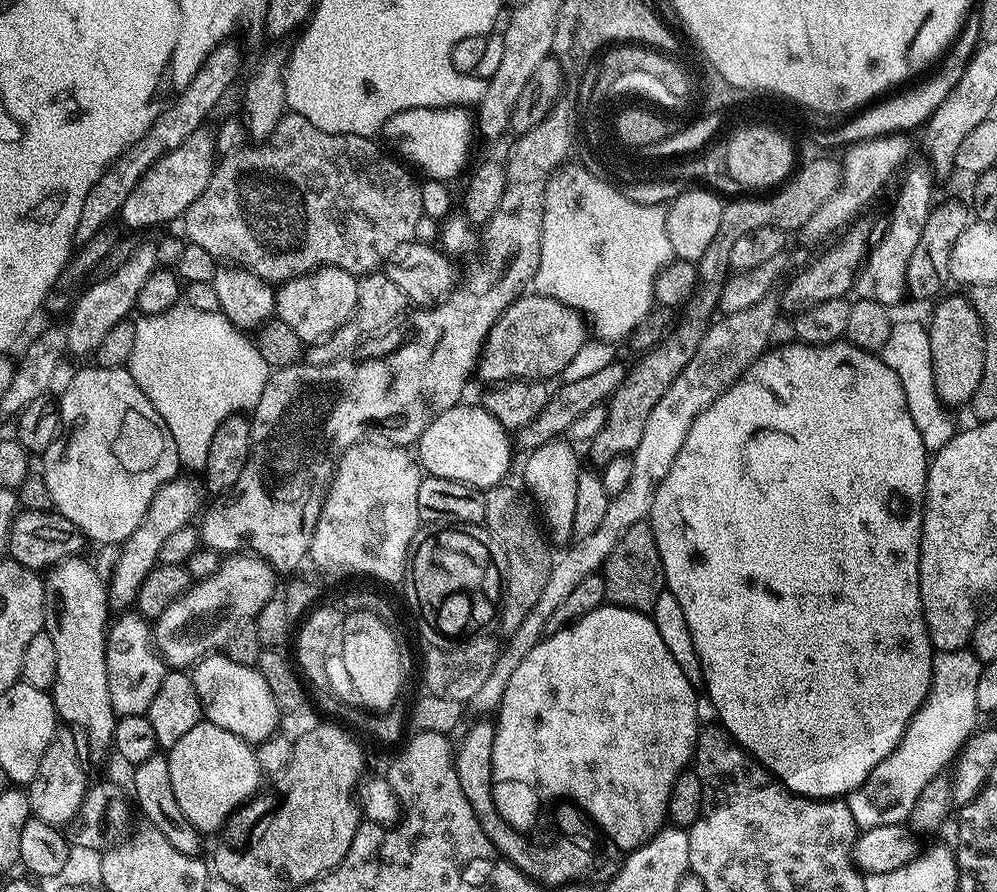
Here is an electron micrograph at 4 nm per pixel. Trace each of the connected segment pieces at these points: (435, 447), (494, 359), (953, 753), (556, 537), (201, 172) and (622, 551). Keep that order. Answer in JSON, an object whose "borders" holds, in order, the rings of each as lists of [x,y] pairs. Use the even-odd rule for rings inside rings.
{"borders":[[[[461,402],[450,410],[438,414],[432,419],[430,426],[426,426],[426,430],[420,435],[418,441],[418,449],[420,448],[418,464],[427,475],[450,478],[450,482],[462,482],[477,490],[487,490],[495,484],[505,483],[507,476],[504,475],[512,468],[512,446],[514,447],[514,444],[512,440],[508,441],[508,436],[510,436],[509,429],[503,428],[498,418],[489,414],[487,408],[483,406],[475,408],[472,404]]],[[[528,295],[513,300],[484,339],[478,376],[480,372],[488,386],[499,386],[510,380],[551,381],[551,376],[559,377],[586,343],[586,322],[579,313],[549,296]]],[[[968,648],[933,655],[930,690],[906,728],[906,734],[902,734],[898,746],[886,758],[882,758],[874,770],[870,770],[866,782],[862,782],[862,786],[849,792],[846,797],[857,829],[903,825],[910,810],[914,810],[914,802],[918,802],[918,794],[922,794],[926,782],[941,775],[944,767],[959,757],[964,744],[978,728],[976,716],[981,715],[981,710],[977,687],[981,667],[980,659]]],[[[552,439],[544,445],[531,449],[524,460],[525,485],[523,484],[523,487],[526,489],[527,495],[534,501],[535,507],[546,525],[547,539],[553,545],[560,544],[559,546],[567,545],[573,539],[572,519],[576,505],[578,465],[576,465],[576,452],[571,446],[573,447],[567,439]]],[[[198,131],[182,146],[170,150],[156,165],[146,172],[130,190],[130,198],[122,202],[122,210],[118,217],[119,223],[124,223],[128,228],[156,228],[159,224],[168,224],[171,220],[179,221],[184,211],[206,190],[212,177],[214,161],[217,152],[211,135],[204,136],[203,131]],[[213,159],[213,160],[212,160]]],[[[651,523],[635,524],[622,534],[622,542],[610,550],[602,569],[606,586],[607,603],[617,604],[619,608],[629,608],[635,612],[651,614],[658,594],[665,591],[664,567],[658,554],[658,542],[654,542]]]]}

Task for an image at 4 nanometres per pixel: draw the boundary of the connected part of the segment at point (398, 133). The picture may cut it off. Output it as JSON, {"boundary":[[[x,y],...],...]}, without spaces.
{"boundary":[[[404,108],[386,121],[382,136],[388,139],[387,147],[417,173],[425,172],[423,175],[430,180],[452,182],[463,168],[472,146],[474,120],[466,113],[464,108]]]}

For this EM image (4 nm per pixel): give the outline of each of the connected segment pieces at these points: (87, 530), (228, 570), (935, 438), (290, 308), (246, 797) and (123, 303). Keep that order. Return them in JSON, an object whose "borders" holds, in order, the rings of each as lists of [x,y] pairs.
{"borders":[[[[91,367],[74,373],[64,397],[59,397],[62,431],[56,441],[42,453],[42,475],[50,490],[55,511],[74,522],[74,526],[78,526],[78,530],[89,541],[97,540],[100,544],[120,546],[130,538],[130,534],[134,534],[134,530],[138,530],[160,487],[177,479],[182,469],[178,446],[174,446],[174,437],[170,430],[166,430],[166,422],[162,422],[162,414],[150,406],[150,398],[142,394],[138,382],[134,382],[127,367]]],[[[232,554],[229,555],[226,559],[223,559],[220,563],[218,570],[214,572],[214,574],[210,578],[206,578],[205,580],[198,580],[193,583],[192,587],[188,589],[188,591],[184,592],[183,595],[179,597],[179,599],[175,600],[170,606],[166,608],[166,610],[158,617],[158,619],[154,622],[154,644],[158,649],[161,656],[164,657],[165,661],[173,669],[176,670],[184,670],[189,666],[195,665],[196,661],[203,658],[203,656],[207,656],[209,654],[215,653],[217,650],[223,649],[224,643],[226,642],[226,638],[230,634],[230,630],[234,630],[234,626],[240,623],[241,620],[248,618],[255,618],[257,614],[262,610],[262,606],[266,606],[266,602],[271,600],[274,593],[277,591],[276,588],[276,579],[278,579],[277,573],[272,569],[271,566],[268,565],[265,560],[261,560],[259,556],[255,554]]],[[[897,319],[890,330],[890,338],[886,338],[886,346],[878,353],[881,360],[898,374],[898,382],[902,382],[902,394],[906,394],[906,406],[910,410],[910,418],[914,418],[914,426],[918,426],[918,434],[922,434],[922,442],[934,454],[946,441],[958,431],[956,420],[951,416],[949,405],[940,399],[934,384],[932,355],[930,354],[930,338],[928,329],[916,320]]],[[[319,268],[309,276],[285,280],[275,289],[279,320],[290,326],[304,346],[321,344],[332,332],[351,320],[358,302],[359,279],[341,268]]],[[[202,722],[194,726],[172,748],[167,749],[170,786],[174,786],[174,798],[182,806],[182,814],[201,834],[219,833],[228,817],[237,808],[257,795],[262,773],[253,745],[247,740],[222,730],[222,726]]],[[[152,246],[137,247],[135,255],[130,257],[116,273],[110,273],[95,282],[89,283],[67,313],[68,326],[63,329],[65,346],[69,353],[76,356],[91,357],[102,346],[106,334],[118,326],[118,322],[129,319],[133,315],[136,299],[142,286],[146,286],[146,278],[157,271],[155,250]]]]}

